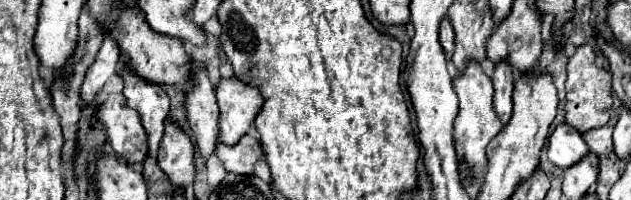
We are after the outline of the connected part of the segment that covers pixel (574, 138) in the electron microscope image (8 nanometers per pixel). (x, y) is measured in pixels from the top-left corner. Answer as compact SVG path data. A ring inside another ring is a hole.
M566 123L554 129L554 133L548 139L546 149L548 149L548 159L560 169L568 169L576 165L590 153L580 131Z

